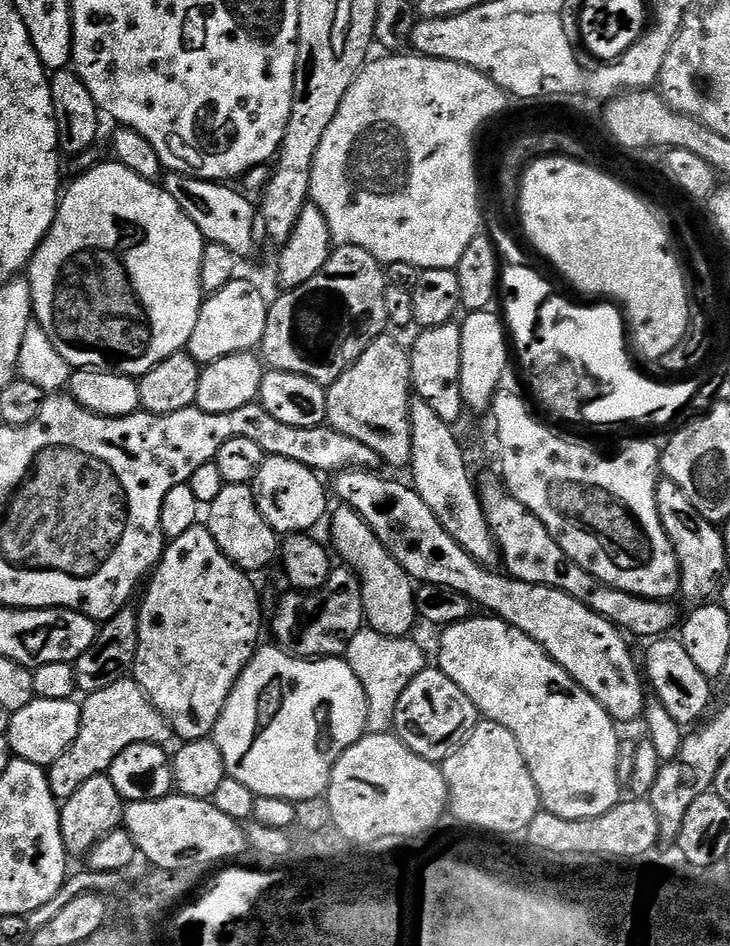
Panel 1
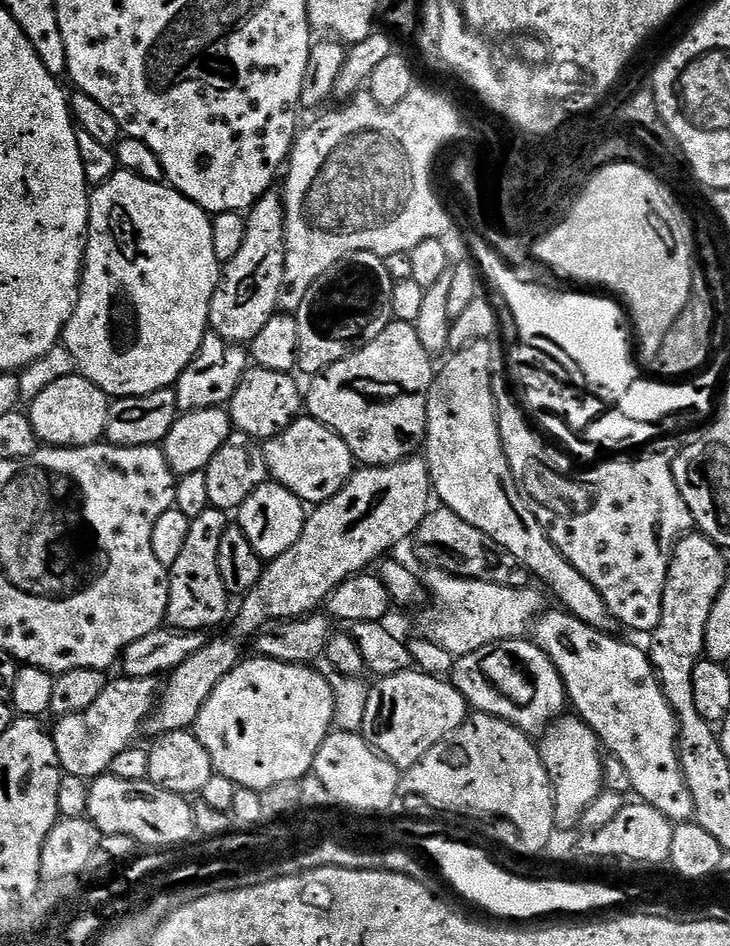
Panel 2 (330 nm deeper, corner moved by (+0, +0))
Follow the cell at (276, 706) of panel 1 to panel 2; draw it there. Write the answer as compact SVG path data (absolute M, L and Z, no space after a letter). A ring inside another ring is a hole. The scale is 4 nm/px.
M241 659L237 668L218 682L198 714L194 731L202 746L206 746L206 754L210 754L210 762L219 775L230 778L230 782L239 787L253 788L261 793L270 786L294 782L313 771L318 750L334 728L336 699L323 671L315 667L255 659Z

